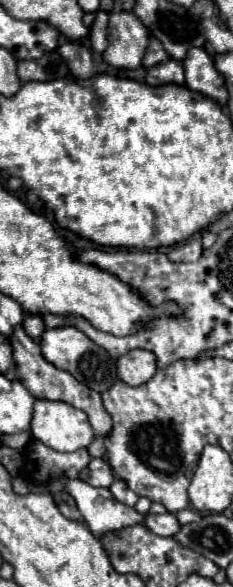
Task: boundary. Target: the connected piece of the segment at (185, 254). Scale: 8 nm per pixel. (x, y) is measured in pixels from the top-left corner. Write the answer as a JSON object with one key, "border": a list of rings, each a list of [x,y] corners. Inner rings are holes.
{"border":[[[193,236],[183,244],[177,244],[171,248],[171,252],[167,254],[167,258],[171,262],[195,262],[201,256],[203,248],[201,248],[201,236]]]}

